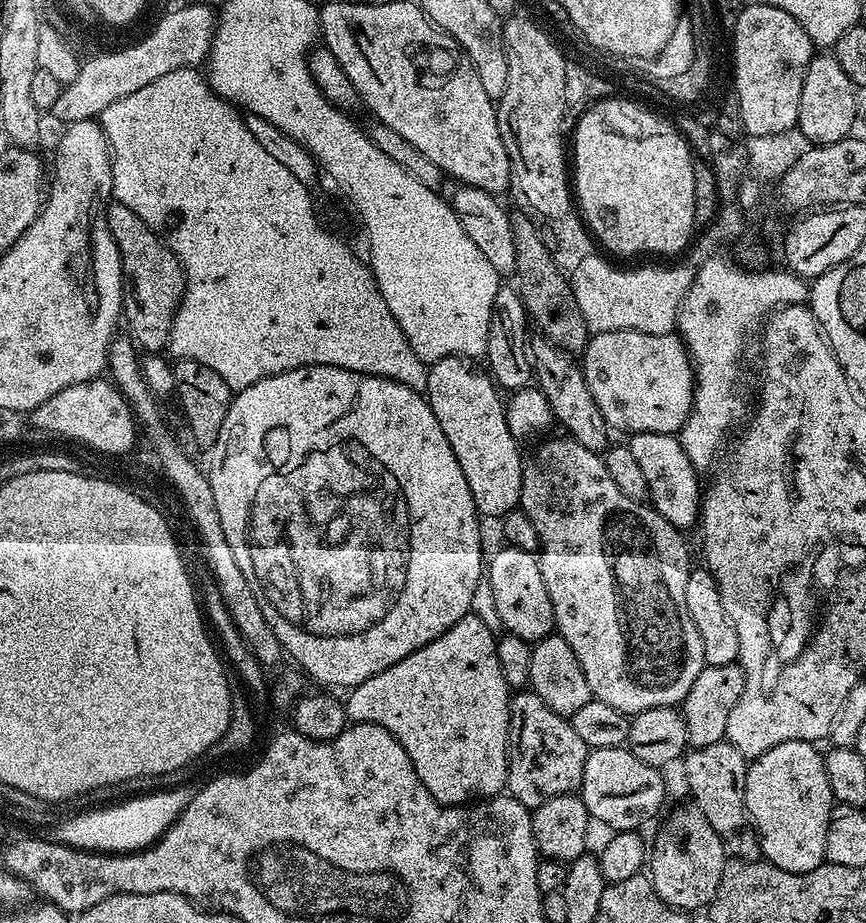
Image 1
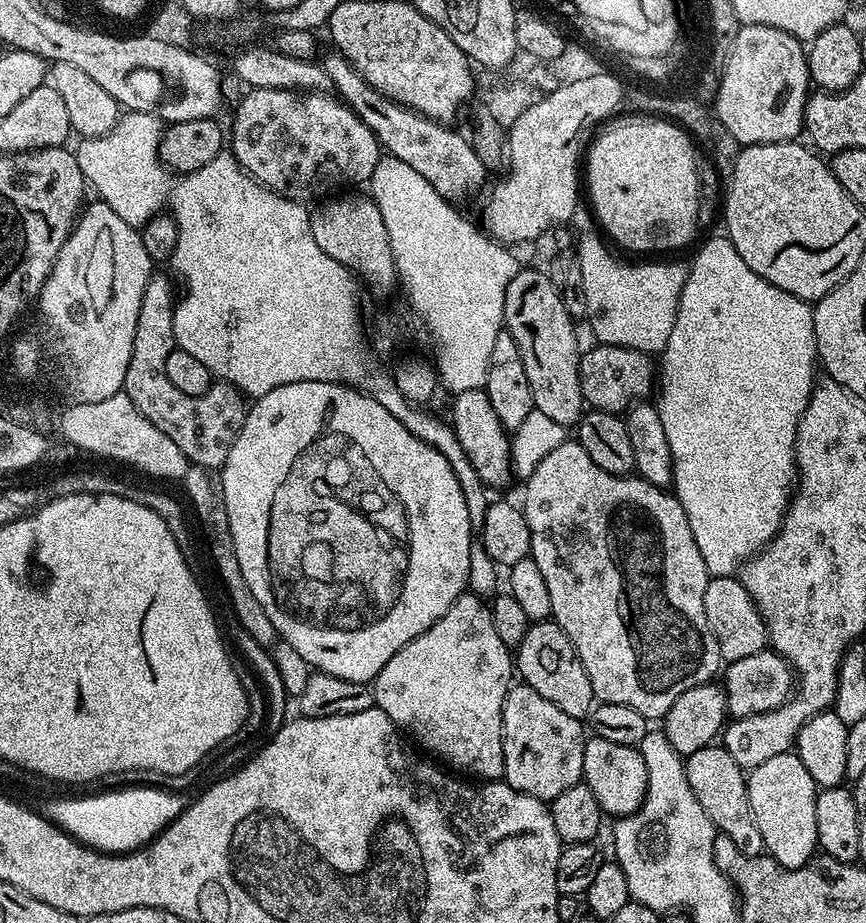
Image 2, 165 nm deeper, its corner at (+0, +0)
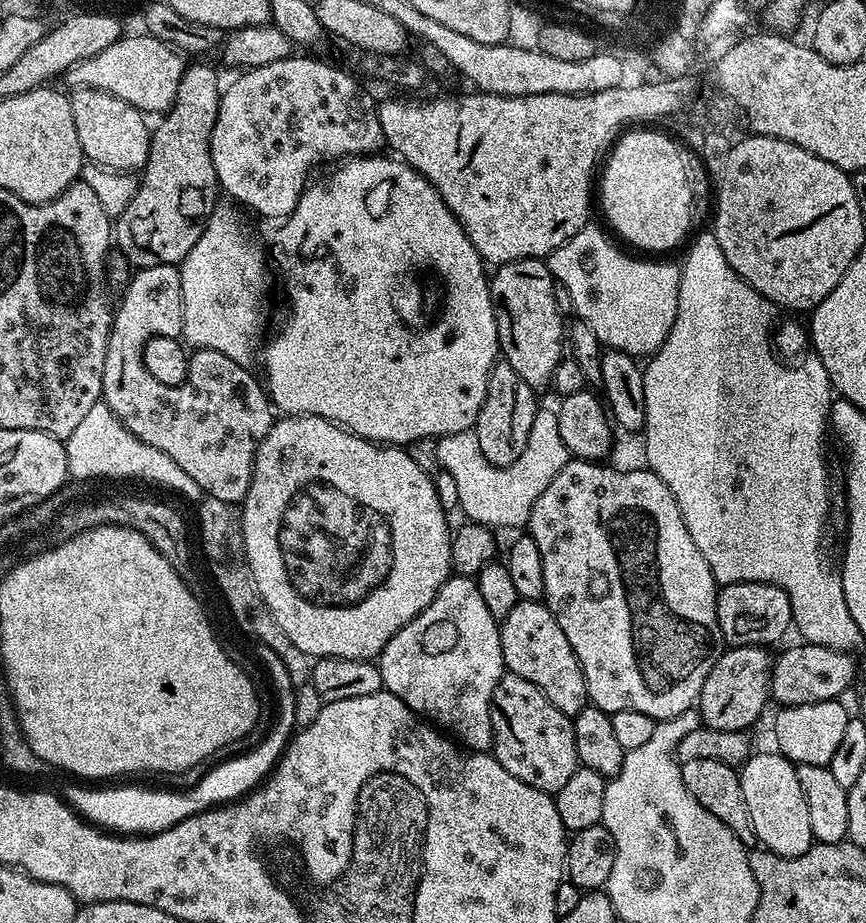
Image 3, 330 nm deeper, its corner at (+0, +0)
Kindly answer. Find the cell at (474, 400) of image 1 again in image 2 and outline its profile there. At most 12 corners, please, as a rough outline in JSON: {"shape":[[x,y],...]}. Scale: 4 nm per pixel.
{"shape":[[483,389],[457,393],[450,423],[485,487],[514,472],[511,439]]}

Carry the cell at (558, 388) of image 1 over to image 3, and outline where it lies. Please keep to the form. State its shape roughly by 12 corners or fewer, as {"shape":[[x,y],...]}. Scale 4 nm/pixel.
{"shape":[[547,263],[499,265],[490,287],[503,363],[547,389],[566,324]]}

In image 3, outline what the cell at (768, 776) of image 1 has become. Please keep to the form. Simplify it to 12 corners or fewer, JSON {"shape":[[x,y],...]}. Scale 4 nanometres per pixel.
{"shape":[[779,751],[739,769],[757,841],[780,856],[814,843],[797,765]]}

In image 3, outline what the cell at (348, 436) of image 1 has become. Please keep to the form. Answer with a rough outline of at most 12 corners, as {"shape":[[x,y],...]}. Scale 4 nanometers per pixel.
{"shape":[[288,414],[244,553],[308,657],[375,661],[452,572],[400,446]]}

